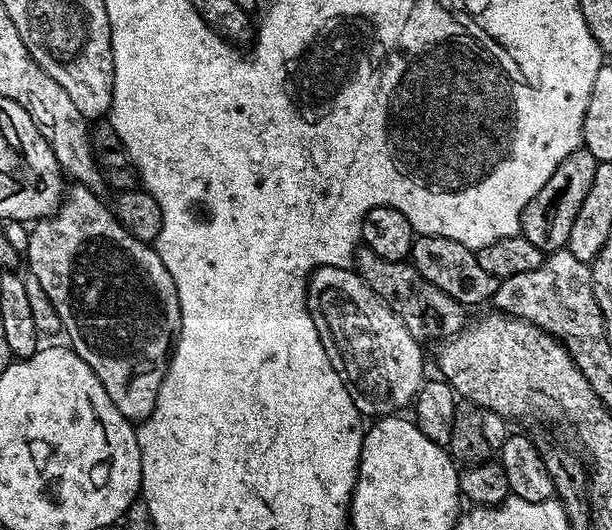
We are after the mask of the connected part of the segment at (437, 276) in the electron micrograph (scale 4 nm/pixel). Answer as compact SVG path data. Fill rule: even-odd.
M422 234L415 239L409 259L415 270L428 278L428 282L432 282L432 286L451 296L460 305L471 306L470 304L482 304L485 300L487 303L494 299L499 279L480 267L475 249L471 245L456 242L450 236Z

